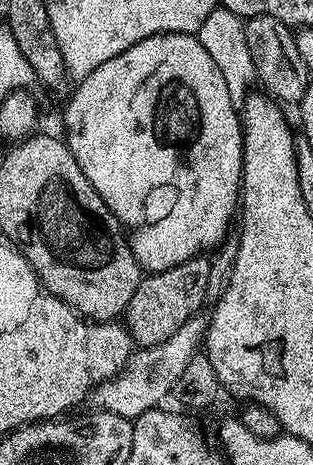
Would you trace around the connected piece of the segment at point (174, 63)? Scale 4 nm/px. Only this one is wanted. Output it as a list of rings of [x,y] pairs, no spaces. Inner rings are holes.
[[[175,30],[143,36],[142,40],[124,54],[116,54],[116,58],[105,60],[104,66],[92,70],[92,74],[81,77],[77,81],[78,89],[70,96],[66,104],[66,133],[64,139],[70,152],[76,158],[80,170],[84,170],[84,178],[92,182],[92,190],[100,194],[104,206],[116,217],[118,223],[128,233],[130,249],[136,258],[138,267],[147,273],[163,272],[172,266],[180,266],[180,262],[188,262],[193,256],[201,256],[217,249],[231,231],[230,219],[235,219],[236,209],[240,204],[242,186],[242,121],[240,112],[228,94],[228,86],[216,62],[204,46],[200,46],[197,35],[186,30]]]

